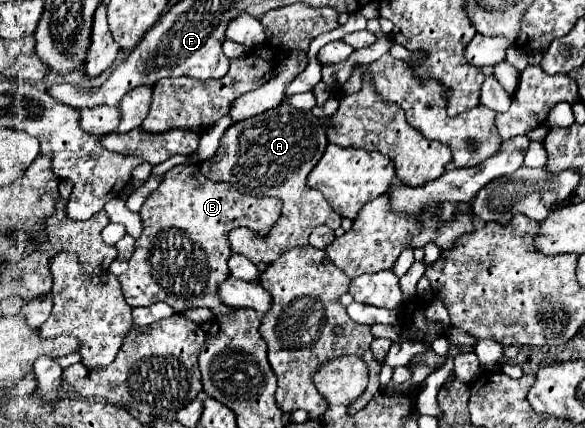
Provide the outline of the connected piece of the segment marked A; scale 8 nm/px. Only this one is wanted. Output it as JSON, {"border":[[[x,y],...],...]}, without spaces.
{"border":[[[279,105],[261,115],[249,117],[231,125],[219,143],[213,157],[205,159],[199,169],[213,181],[227,181],[249,195],[279,197],[283,201],[283,213],[267,235],[255,235],[240,227],[229,231],[229,243],[233,253],[249,257],[253,263],[273,263],[285,251],[309,245],[309,235],[317,225],[337,229],[341,215],[337,215],[319,191],[305,187],[305,179],[315,163],[321,159],[327,147],[327,135],[323,123],[311,115],[311,111],[299,111],[289,105]]]}

